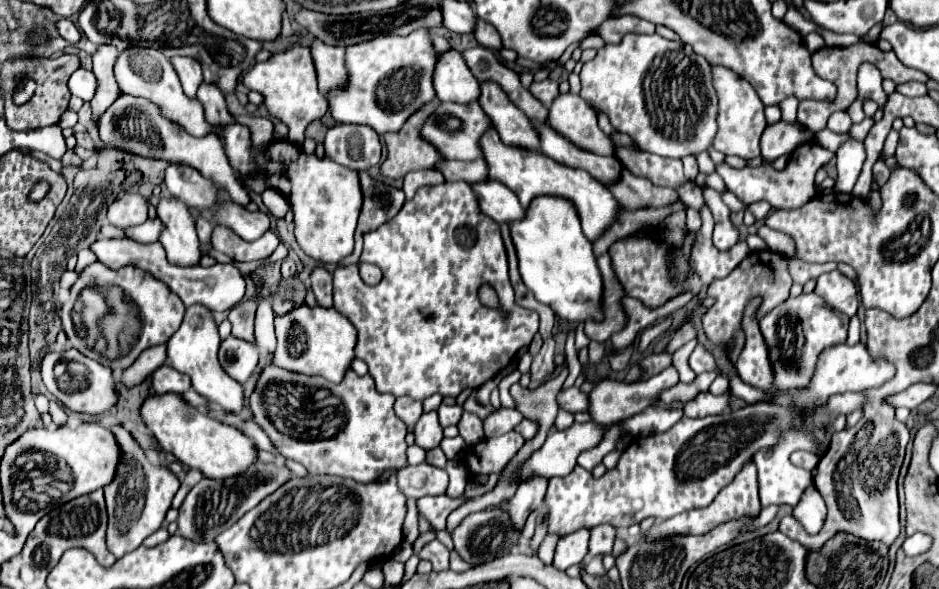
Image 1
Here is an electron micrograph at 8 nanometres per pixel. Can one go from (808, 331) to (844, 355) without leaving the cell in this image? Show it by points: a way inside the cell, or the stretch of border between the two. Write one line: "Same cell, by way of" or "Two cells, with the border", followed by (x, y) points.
Two cells, with the border (800, 389), (805, 389), (811, 383), (819, 356), (824, 352), (824, 349), (847, 343)

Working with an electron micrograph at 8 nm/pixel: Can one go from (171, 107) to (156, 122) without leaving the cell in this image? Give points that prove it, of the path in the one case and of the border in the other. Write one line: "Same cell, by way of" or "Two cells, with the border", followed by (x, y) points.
Two cells, with the border (128, 95), (152, 100), (152, 103), (160, 107), (163, 116), (179, 123), (180, 127), (185, 127), (185, 130), (190, 132), (191, 136), (198, 137)

